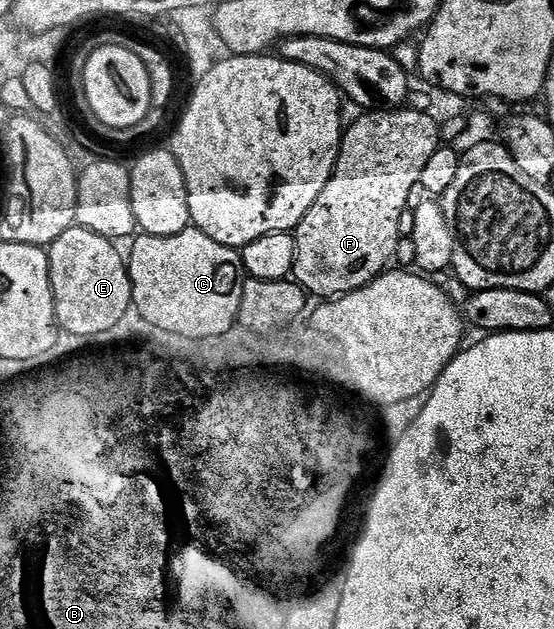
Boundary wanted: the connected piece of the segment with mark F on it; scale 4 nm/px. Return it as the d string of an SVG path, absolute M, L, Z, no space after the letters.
M400 107L397 109L381 109L376 108L374 111L363 111L358 115L359 118L355 122L346 126L343 142L339 148L339 158L335 164L333 175L329 179L329 183L325 183L325 191L321 191L321 195L317 195L317 203L313 203L313 207L309 207L309 211L305 211L305 219L301 219L301 223L293 231L295 239L295 271L294 280L298 281L308 294L319 296L319 299L334 299L342 297L345 293L352 293L361 287L365 287L371 280L379 276L392 264L391 260L395 257L395 252L399 249L399 236L403 233L403 212L412 204L411 192L415 189L415 184L423 177L423 172L427 169L427 164L431 161L431 156L435 153L435 148L441 145L441 125L437 120L434 121L427 113L422 113L419 109L411 109L412 107Z

